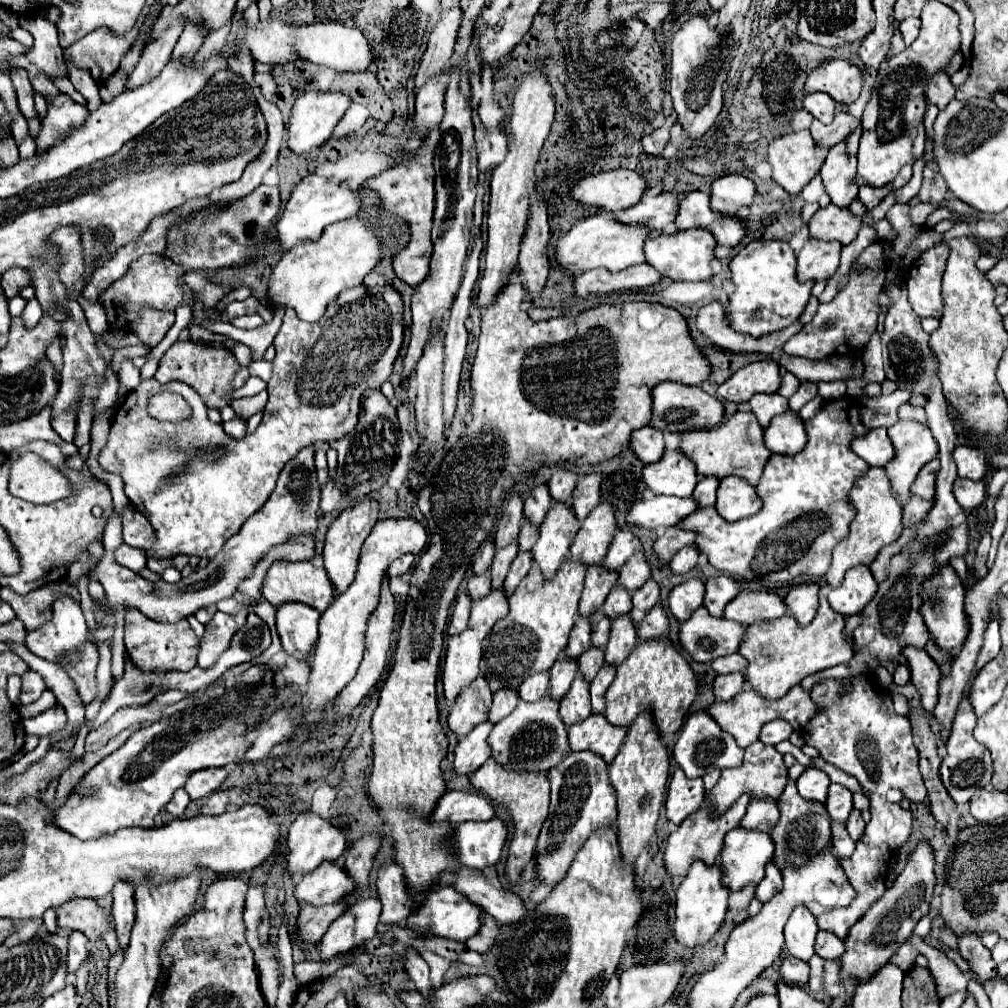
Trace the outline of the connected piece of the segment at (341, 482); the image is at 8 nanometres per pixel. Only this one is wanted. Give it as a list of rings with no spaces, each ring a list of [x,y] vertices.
[[[365,390],[361,398],[359,424],[351,434],[329,444],[339,454],[335,486],[351,500],[367,498],[371,492],[379,490],[387,482],[387,476],[395,464],[399,452],[399,434],[397,410],[379,390]]]

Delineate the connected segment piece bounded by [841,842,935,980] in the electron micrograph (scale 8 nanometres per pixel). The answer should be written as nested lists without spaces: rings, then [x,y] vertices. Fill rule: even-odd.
[[[921,842],[909,854],[907,864],[895,884],[885,892],[881,900],[877,900],[867,914],[851,928],[849,936],[845,938],[845,954],[841,956],[843,962],[843,976],[855,976],[859,980],[867,980],[875,974],[881,966],[889,962],[889,958],[899,950],[899,946],[911,936],[915,924],[929,912],[929,902],[933,898],[935,888],[935,874],[933,874],[933,850]]]

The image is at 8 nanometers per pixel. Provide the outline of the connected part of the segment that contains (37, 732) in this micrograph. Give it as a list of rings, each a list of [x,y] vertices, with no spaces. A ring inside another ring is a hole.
[[[55,706],[55,708],[45,710],[43,714],[39,714],[35,718],[23,720],[23,726],[25,726],[25,732],[27,734],[45,738],[47,734],[53,734],[55,730],[61,730],[65,726],[65,722],[67,722],[65,710],[61,706]]]

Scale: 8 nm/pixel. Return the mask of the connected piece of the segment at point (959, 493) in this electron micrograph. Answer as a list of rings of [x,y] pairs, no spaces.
[[[957,478],[955,480],[955,500],[959,506],[967,508],[977,508],[985,502],[985,484],[983,480],[967,480],[967,478]]]

